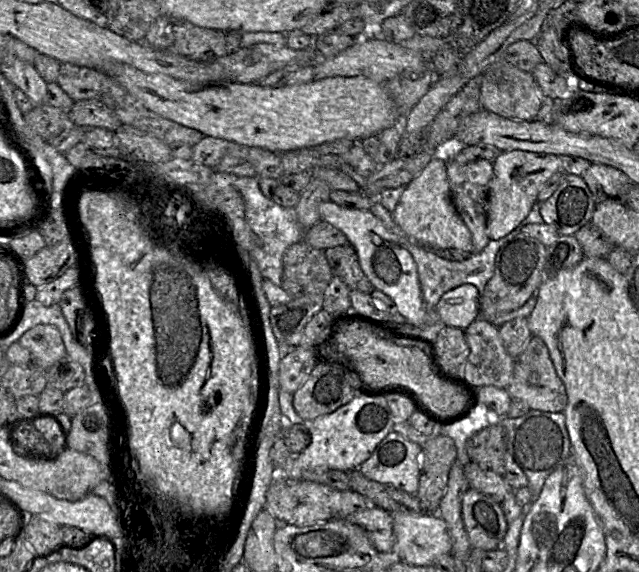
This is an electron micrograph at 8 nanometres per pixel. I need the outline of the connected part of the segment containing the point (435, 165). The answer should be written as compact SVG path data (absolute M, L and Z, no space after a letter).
M449 151L436 155L406 187L393 213L393 220L413 242L424 248L457 249L472 253L472 236L457 213L450 194L446 162Z

